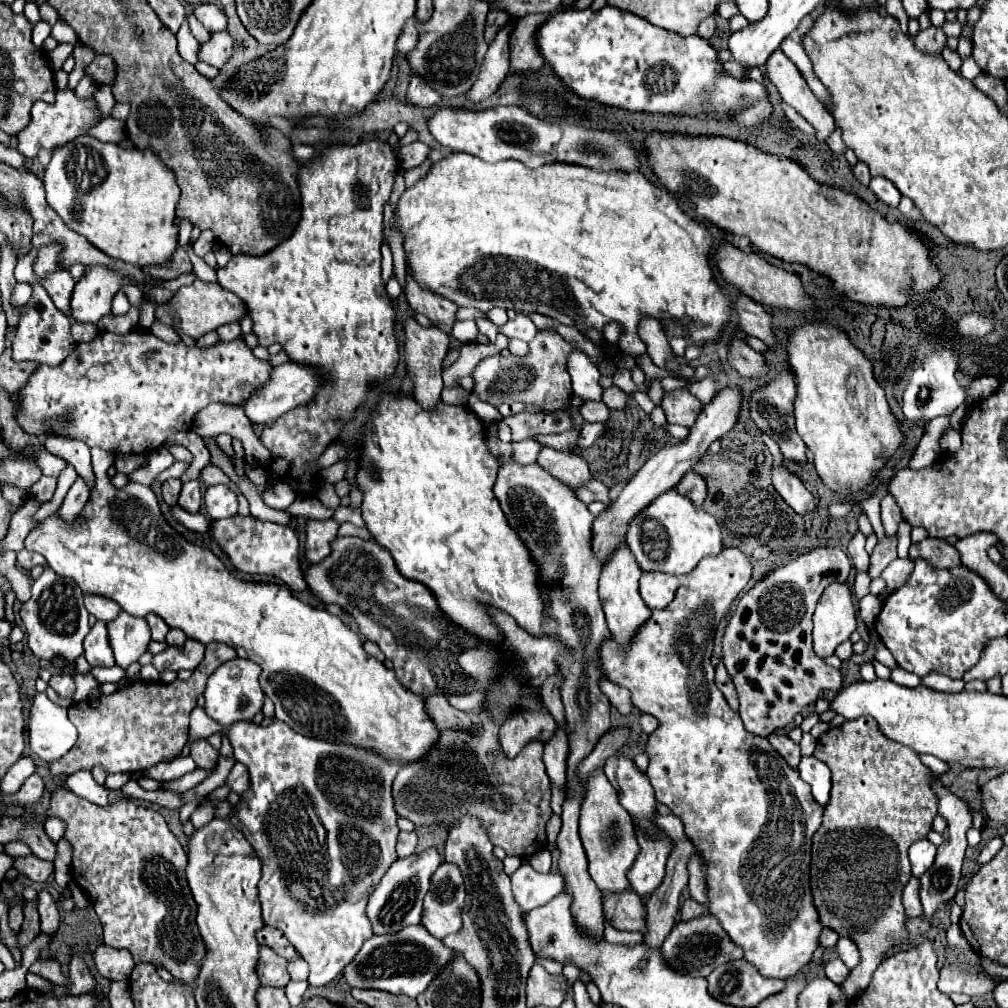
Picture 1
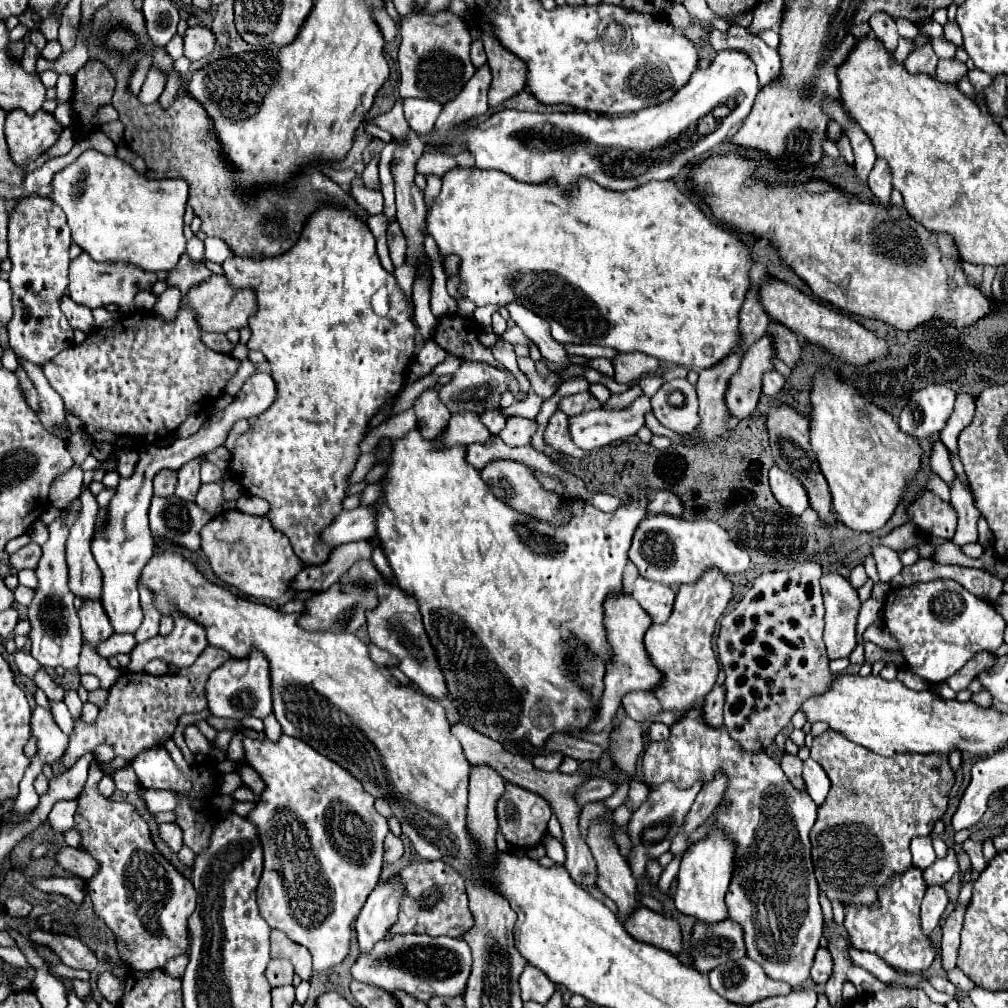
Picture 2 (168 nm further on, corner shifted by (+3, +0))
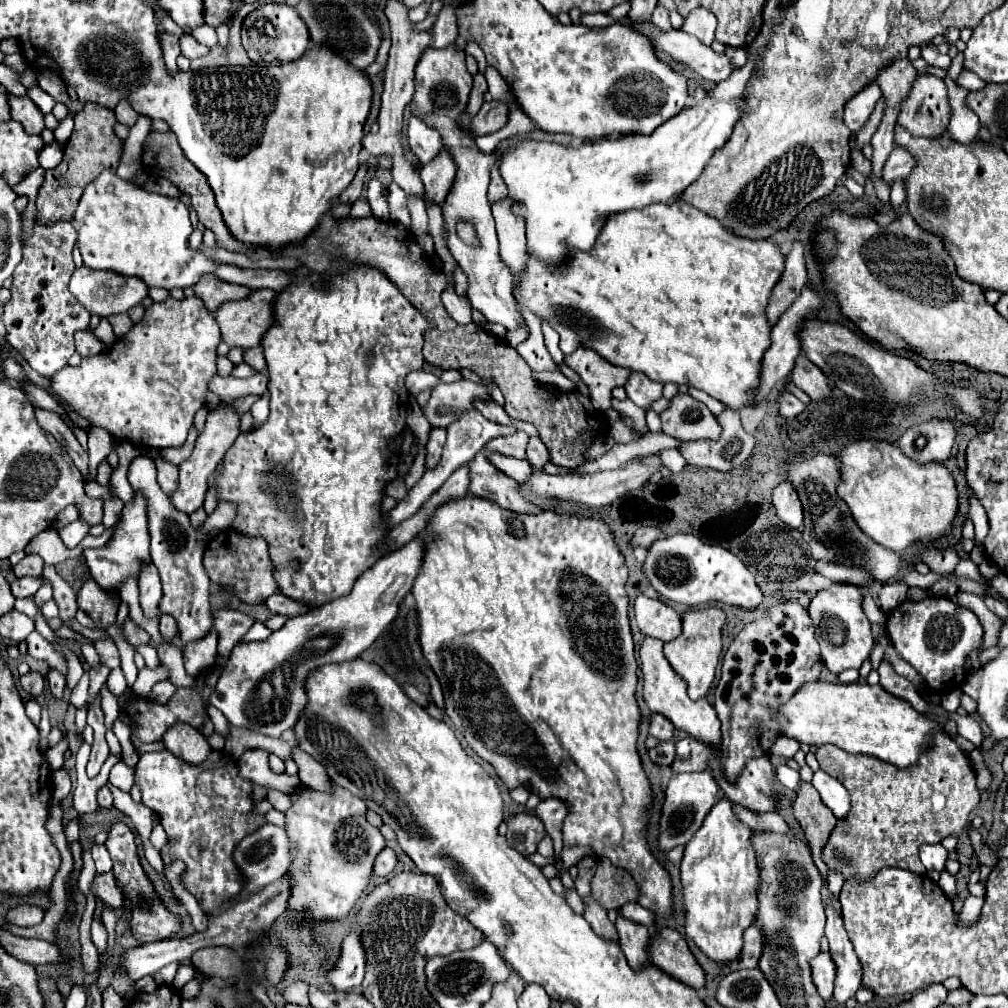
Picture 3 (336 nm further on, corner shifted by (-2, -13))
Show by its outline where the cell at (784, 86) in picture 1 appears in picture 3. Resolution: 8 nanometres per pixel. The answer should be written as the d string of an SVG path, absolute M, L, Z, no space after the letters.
M681 29L663 31L649 39L657 53L671 57L675 63L691 69L705 80L719 83L733 73L733 67L725 53L717 55L711 47L703 45L697 37Z

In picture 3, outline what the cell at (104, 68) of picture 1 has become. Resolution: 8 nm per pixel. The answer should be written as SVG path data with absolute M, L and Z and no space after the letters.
M85 103L83 113L75 115L75 127L71 133L69 143L63 149L63 161L55 167L45 171L43 185L39 187L39 197L37 197L37 221L41 223L55 223L55 221L71 221L73 213L77 209L77 203L83 195L83 189L95 181L103 169L115 171L119 167L121 159L121 141L113 133L115 125L115 113L93 105Z

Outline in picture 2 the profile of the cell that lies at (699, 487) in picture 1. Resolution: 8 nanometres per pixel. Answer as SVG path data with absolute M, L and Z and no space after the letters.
M656 490L652 496L652 504L648 504L648 512L672 512L674 516L680 516L684 512L680 496L676 496L670 490Z

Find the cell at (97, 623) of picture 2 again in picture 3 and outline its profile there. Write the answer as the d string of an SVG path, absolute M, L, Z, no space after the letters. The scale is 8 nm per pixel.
M87 577L83 581L81 591L77 593L77 605L83 609L99 629L105 629L115 623L117 607L121 603L121 597L117 591L105 591L93 577Z

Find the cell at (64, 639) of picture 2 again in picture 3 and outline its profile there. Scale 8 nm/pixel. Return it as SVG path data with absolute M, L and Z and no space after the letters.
M49 671L47 673L47 681L49 681L49 689L51 689L51 695L55 699L61 699L63 697L63 691L65 691L65 677L57 671Z

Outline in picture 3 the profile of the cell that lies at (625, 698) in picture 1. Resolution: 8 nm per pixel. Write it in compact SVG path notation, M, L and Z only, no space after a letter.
M653 713L651 725L649 725L649 733L651 733L653 737L657 737L657 739L661 739L661 741L669 741L669 739L673 737L673 731L675 731L675 727L673 727L673 723L671 723L667 717Z

